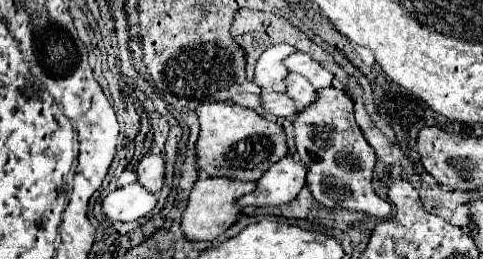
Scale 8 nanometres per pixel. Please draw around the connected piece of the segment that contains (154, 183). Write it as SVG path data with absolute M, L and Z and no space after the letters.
M145 156L135 166L137 182L151 194L157 194L163 186L163 172L165 172L165 160L161 156Z

